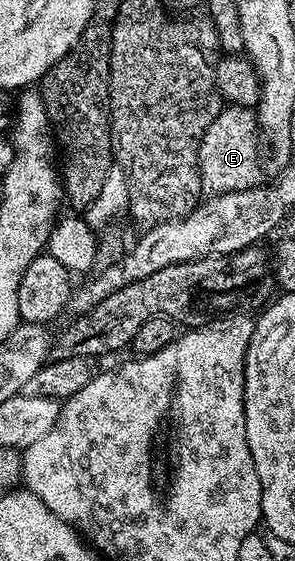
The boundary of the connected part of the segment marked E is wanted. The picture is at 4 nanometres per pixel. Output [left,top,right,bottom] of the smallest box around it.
[198,104,263,195]

